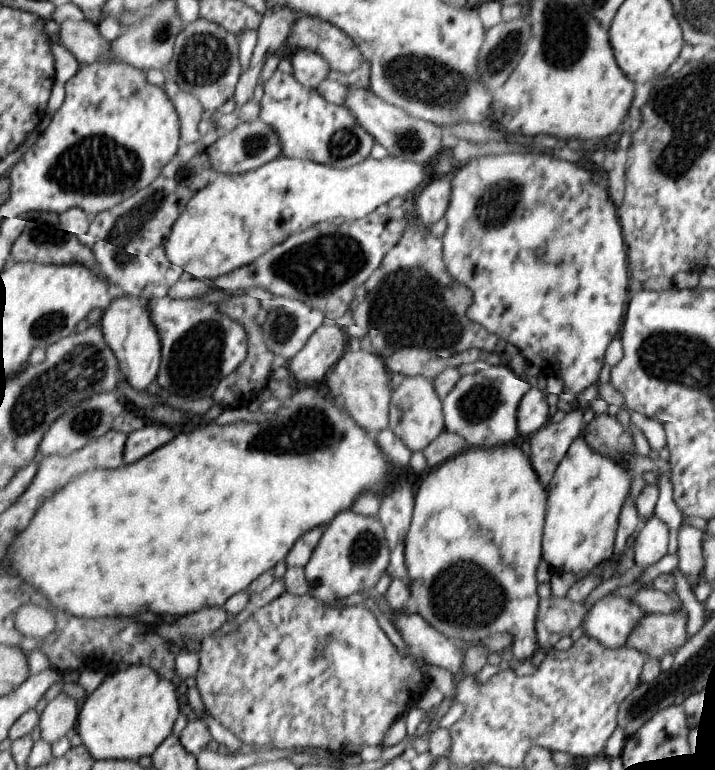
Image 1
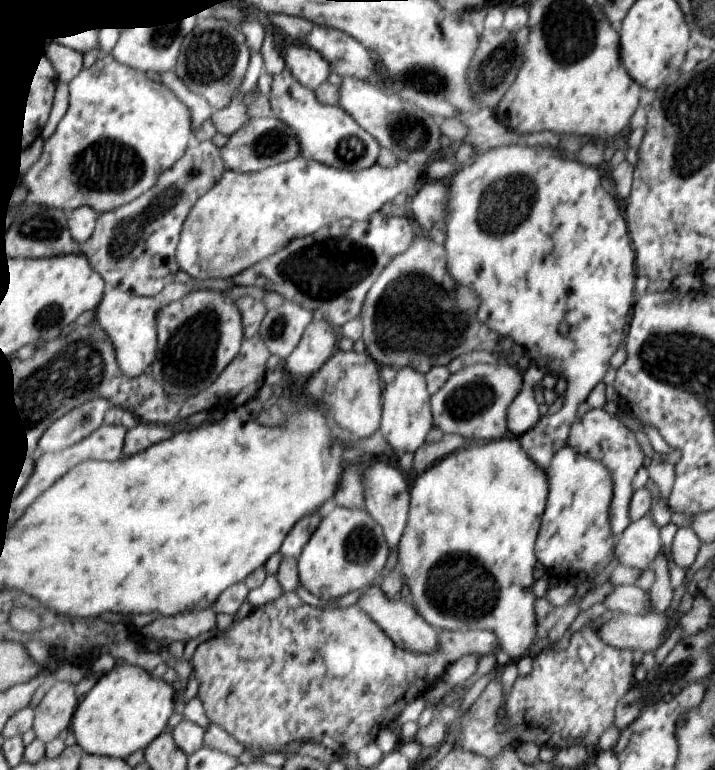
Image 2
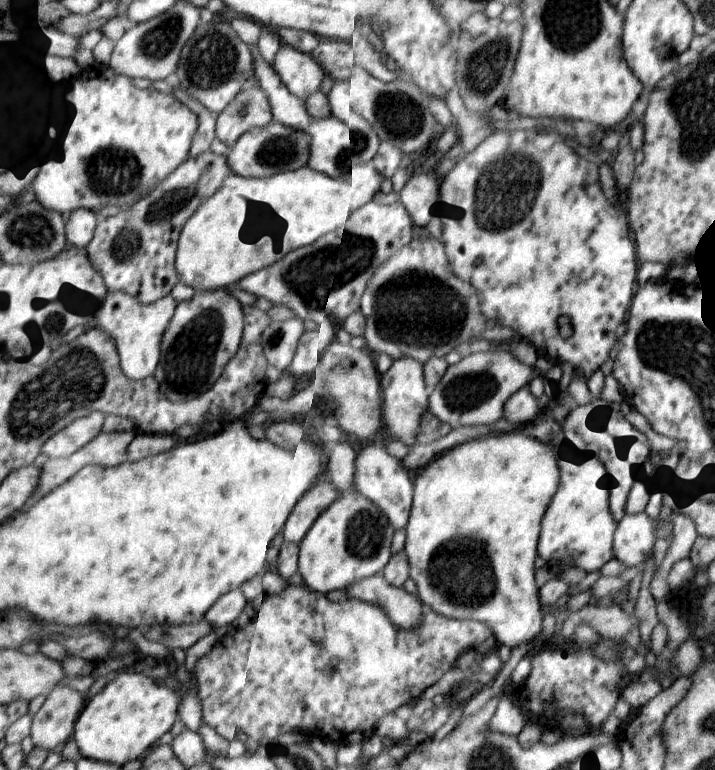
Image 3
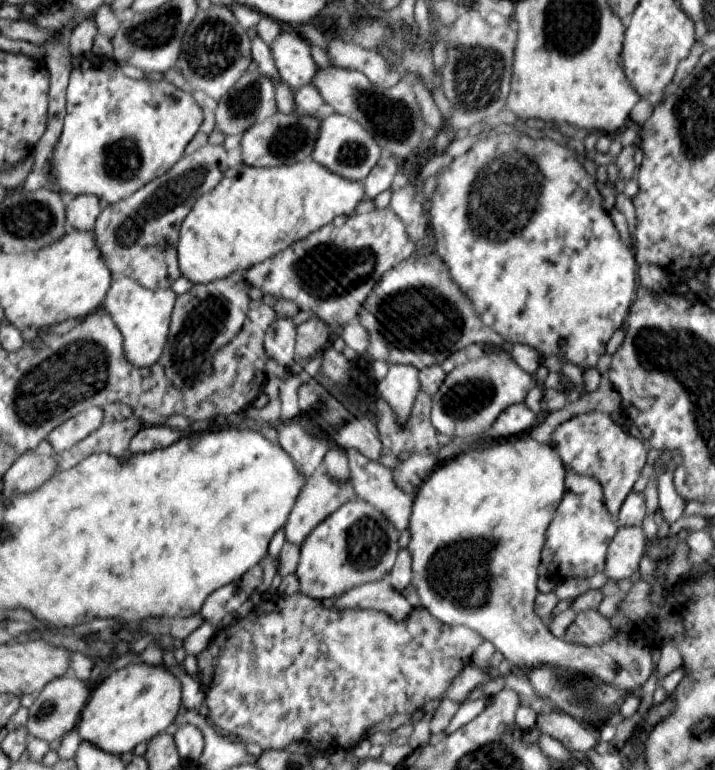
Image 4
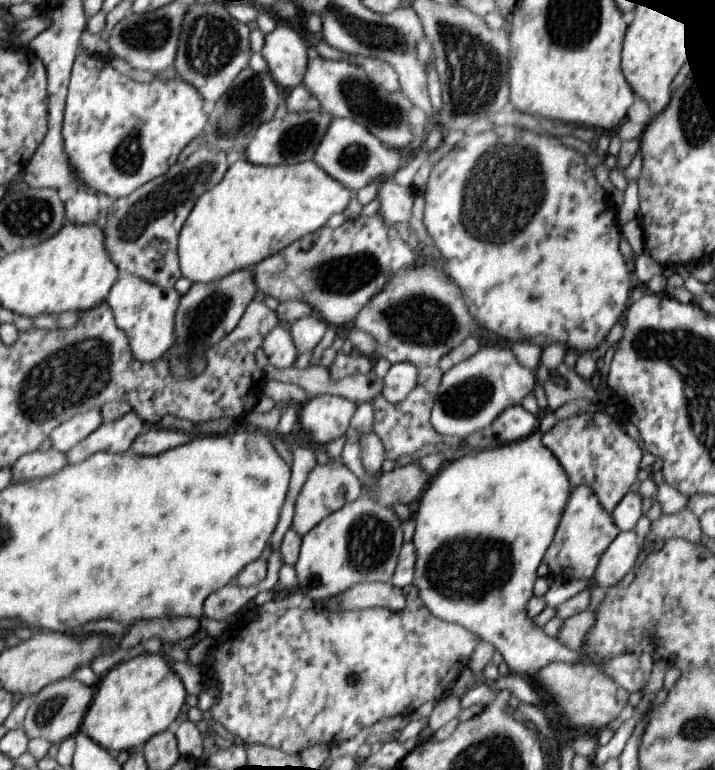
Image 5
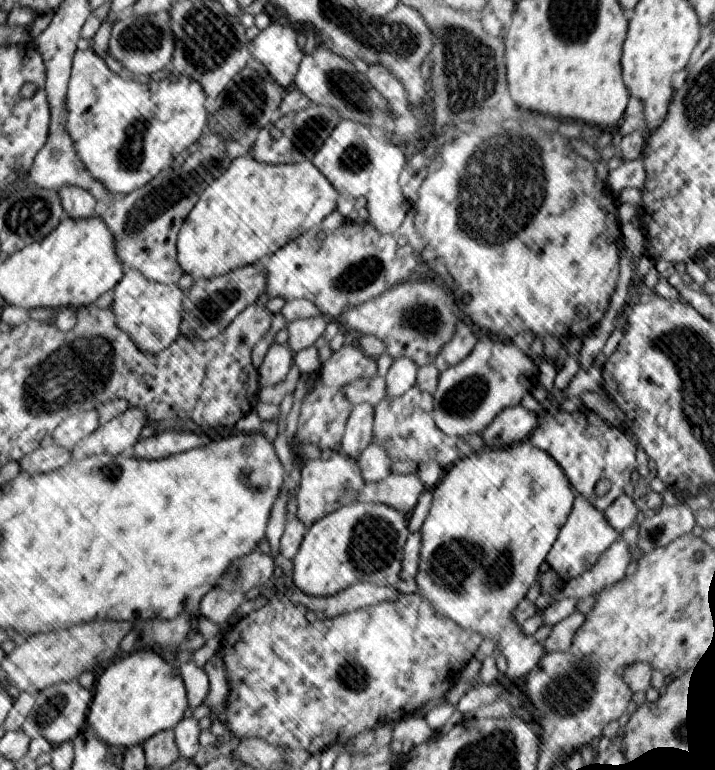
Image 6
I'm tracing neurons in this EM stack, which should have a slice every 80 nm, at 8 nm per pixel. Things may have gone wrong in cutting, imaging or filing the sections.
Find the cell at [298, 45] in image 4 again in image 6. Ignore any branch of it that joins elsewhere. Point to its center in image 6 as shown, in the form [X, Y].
[274, 46]

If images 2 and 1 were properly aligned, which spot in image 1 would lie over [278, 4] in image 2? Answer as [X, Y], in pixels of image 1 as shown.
[271, 2]

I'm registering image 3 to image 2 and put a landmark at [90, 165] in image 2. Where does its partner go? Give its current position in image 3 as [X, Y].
[89, 174]

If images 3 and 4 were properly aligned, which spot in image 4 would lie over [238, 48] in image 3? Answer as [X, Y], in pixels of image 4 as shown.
[239, 39]

